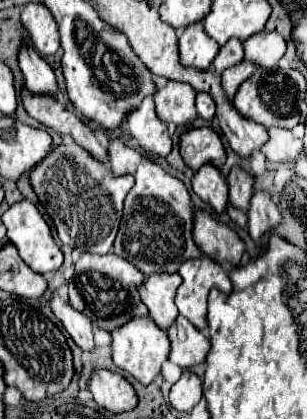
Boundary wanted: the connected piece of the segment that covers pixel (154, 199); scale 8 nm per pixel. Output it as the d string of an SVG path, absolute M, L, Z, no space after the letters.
M110 140L108 154L114 174L132 174L136 180L124 200L124 214L112 252L134 264L146 276L160 272L172 274L178 272L188 258L200 258L202 252L192 238L194 204L186 186L120 140Z

